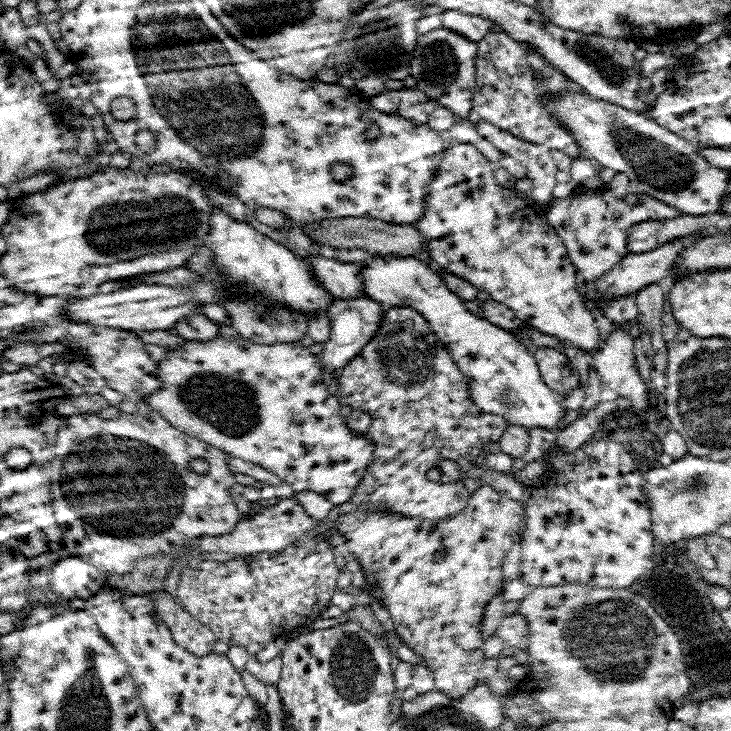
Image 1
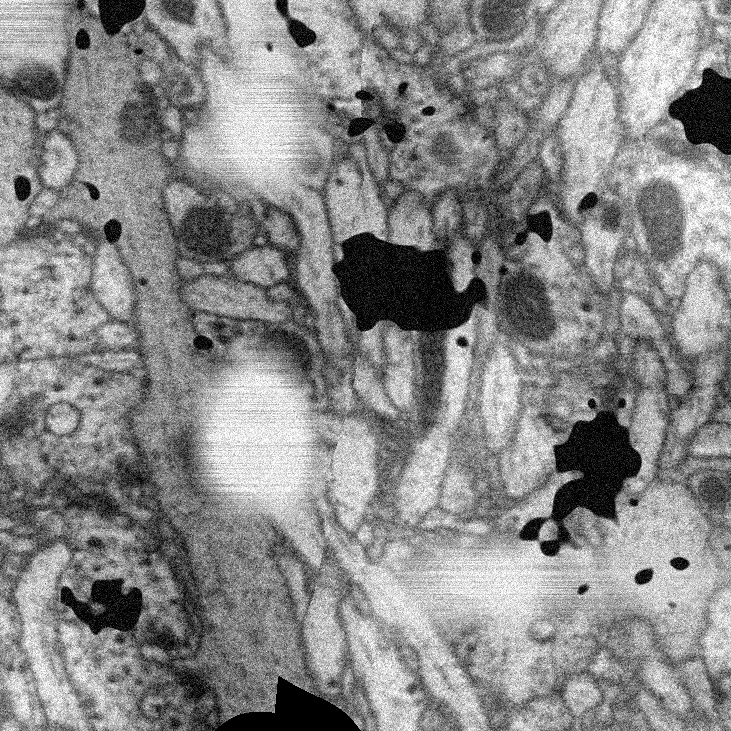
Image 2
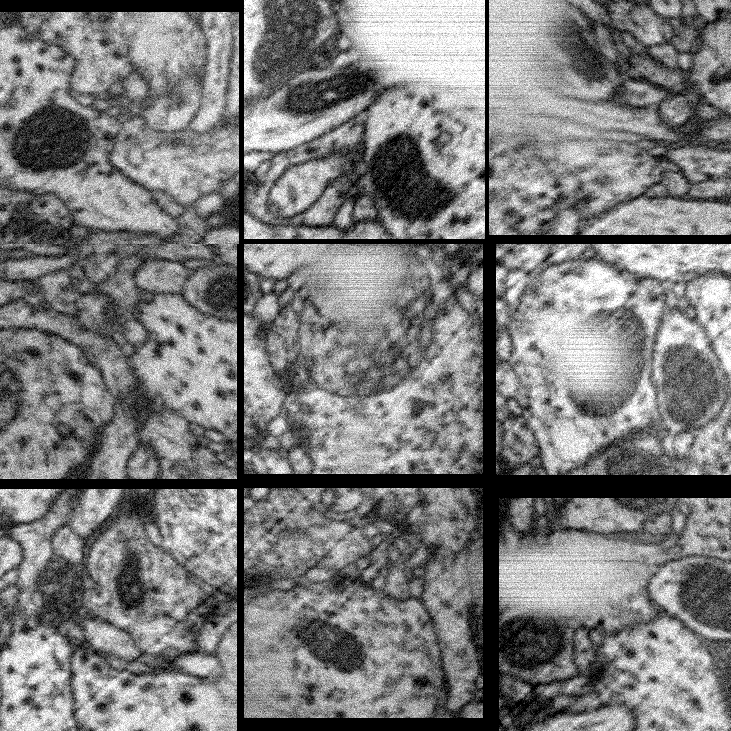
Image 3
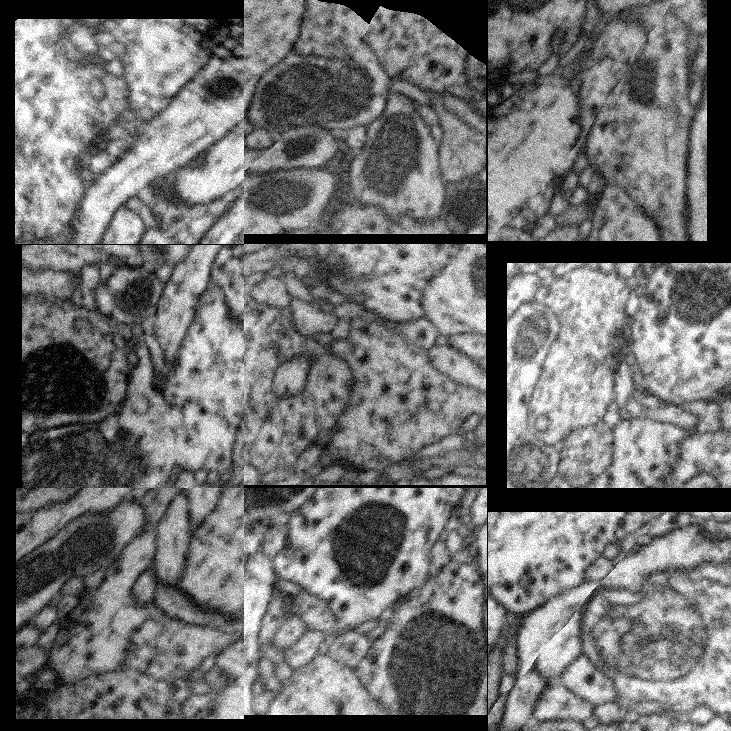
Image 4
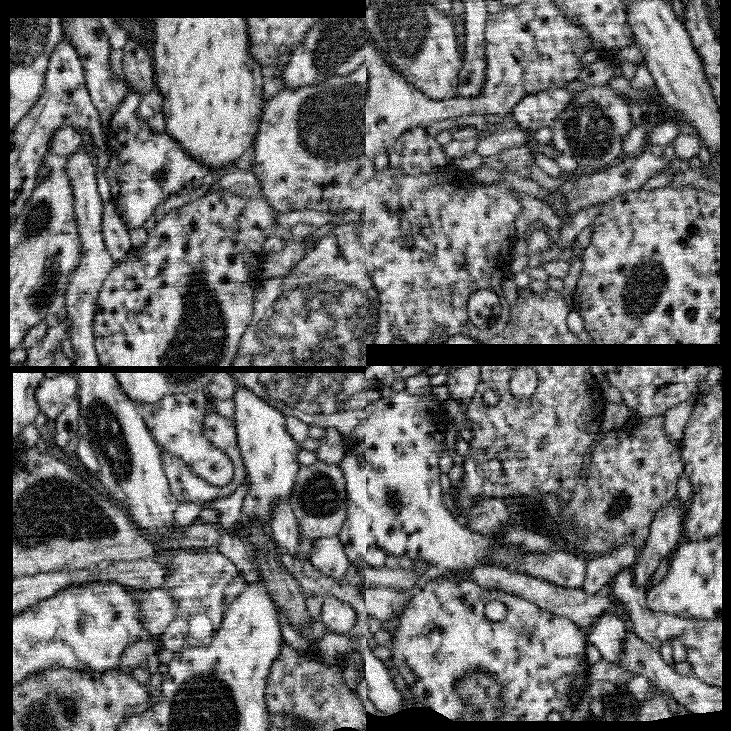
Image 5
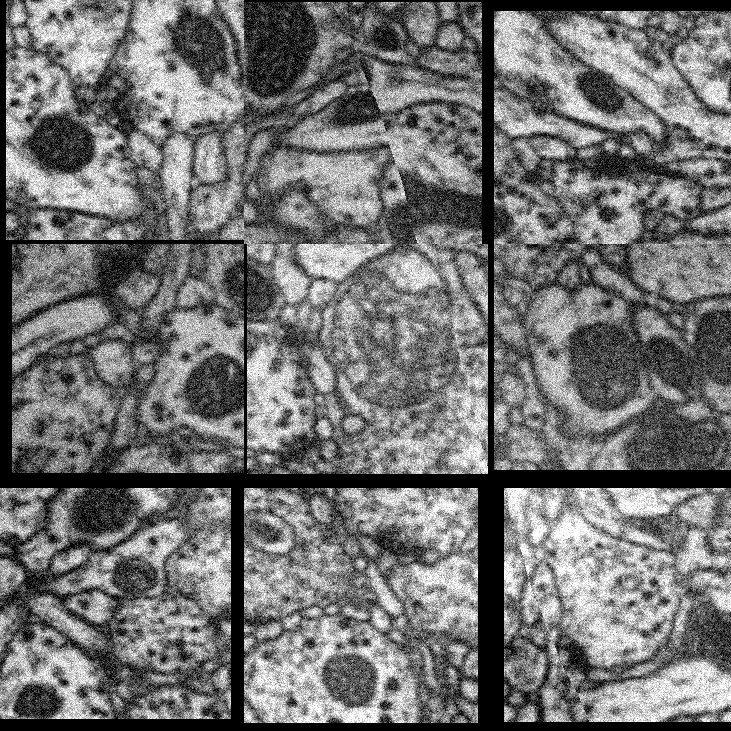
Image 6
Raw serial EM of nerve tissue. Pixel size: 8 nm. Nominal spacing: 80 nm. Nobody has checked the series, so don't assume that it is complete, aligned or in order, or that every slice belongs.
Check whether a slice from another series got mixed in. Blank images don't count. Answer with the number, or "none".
2

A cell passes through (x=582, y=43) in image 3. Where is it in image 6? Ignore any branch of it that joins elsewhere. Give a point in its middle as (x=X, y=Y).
(x=529, y=62)

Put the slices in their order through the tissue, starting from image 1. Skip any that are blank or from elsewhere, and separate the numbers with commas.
1, 4, 6, 5, 3

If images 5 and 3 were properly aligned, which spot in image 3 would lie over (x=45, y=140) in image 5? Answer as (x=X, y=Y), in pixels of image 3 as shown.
(x=674, y=105)

